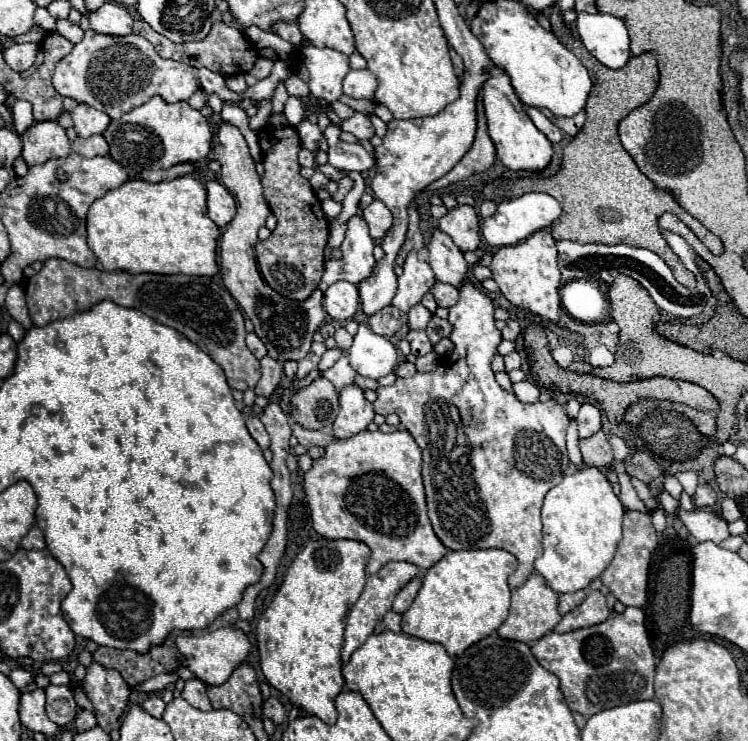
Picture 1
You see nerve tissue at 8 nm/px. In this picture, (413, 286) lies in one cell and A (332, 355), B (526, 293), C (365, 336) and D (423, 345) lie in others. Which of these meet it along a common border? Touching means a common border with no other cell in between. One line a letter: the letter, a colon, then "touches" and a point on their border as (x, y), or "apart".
A: apart
B: apart
C: apart
D: apart

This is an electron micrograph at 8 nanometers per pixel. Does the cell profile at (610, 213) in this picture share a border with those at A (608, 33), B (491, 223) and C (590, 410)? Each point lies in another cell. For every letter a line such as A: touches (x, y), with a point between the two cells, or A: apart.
A: touches (594, 56)
B: touches (559, 203)
C: apart

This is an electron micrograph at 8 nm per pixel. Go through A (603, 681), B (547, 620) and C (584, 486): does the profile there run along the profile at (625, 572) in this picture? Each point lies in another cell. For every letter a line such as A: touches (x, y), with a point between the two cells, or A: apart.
A: touches (635, 606)
B: apart
C: touches (618, 544)

